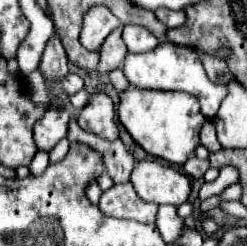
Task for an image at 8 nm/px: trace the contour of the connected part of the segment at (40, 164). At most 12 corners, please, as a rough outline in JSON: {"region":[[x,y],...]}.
{"region":[[39,150],[31,162],[31,174],[41,174],[49,164],[49,154]]}

